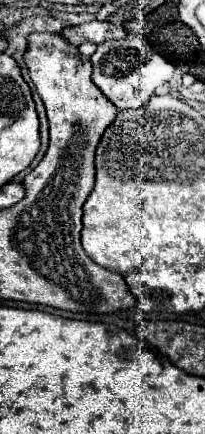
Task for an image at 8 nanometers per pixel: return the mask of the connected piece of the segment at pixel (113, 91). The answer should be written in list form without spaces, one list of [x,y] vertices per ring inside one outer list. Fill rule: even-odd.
[[[129,34],[123,40],[107,40],[99,44],[95,54],[91,56],[91,64],[93,82],[117,106],[117,110],[141,108],[157,88],[161,88],[175,76],[175,66],[161,54],[157,62],[157,52],[135,34]]]

